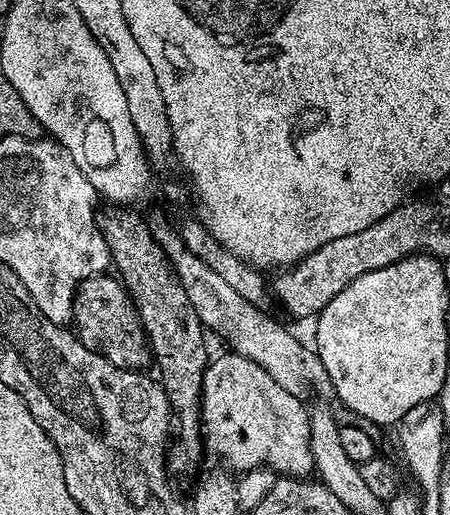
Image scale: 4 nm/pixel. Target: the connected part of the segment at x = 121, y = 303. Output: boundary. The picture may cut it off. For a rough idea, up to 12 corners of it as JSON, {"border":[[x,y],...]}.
{"border":[[112,274],[80,282],[72,328],[115,367],[143,369],[147,335]]}

